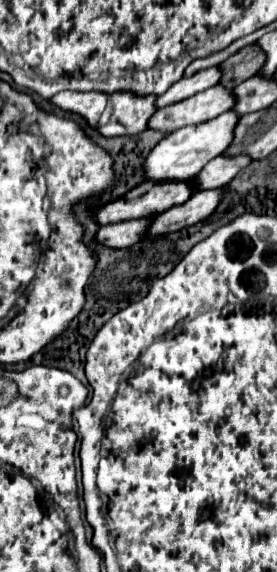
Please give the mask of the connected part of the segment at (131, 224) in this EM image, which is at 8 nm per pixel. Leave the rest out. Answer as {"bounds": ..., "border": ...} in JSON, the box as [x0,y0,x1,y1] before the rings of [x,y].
{"bounds":[96,220,152,248],"border":[[[124,220],[124,222],[108,224],[98,230],[96,238],[98,238],[98,242],[102,242],[110,248],[132,246],[138,240],[142,240],[142,236],[146,234],[150,224],[152,224],[152,220]]]}

